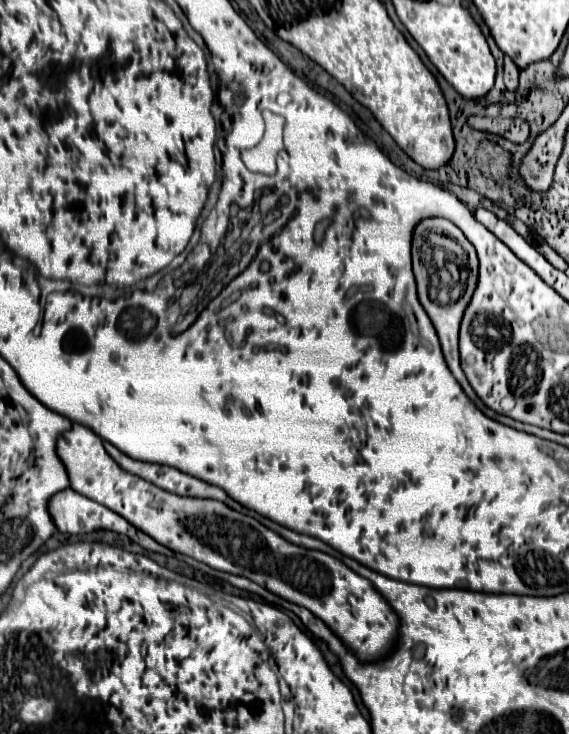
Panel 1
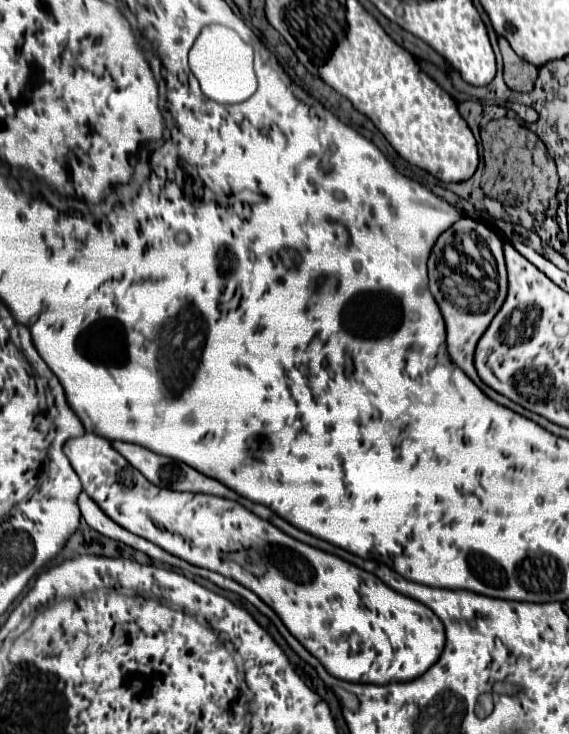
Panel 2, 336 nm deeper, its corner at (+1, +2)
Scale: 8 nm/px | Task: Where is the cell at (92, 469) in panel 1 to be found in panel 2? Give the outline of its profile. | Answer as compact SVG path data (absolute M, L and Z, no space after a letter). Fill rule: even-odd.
M85 434L79 438L71 438L63 450L73 470L81 478L83 490L99 504L99 508L111 520L115 520L129 532L157 544L169 554L175 554L185 562L191 562L193 566L201 566L207 570L215 570L223 576L235 578L235 582L259 594L259 598L263 598L263 602L267 602L279 614L291 634L295 634L295 638L299 638L299 642L303 642L303 646L311 650L311 654L315 654L315 658L319 658L325 670L331 672L335 678L357 684L409 682L425 674L439 660L445 648L443 622L435 616L435 612L431 612L431 608L395 592L393 588L387 588L375 574L365 572L341 560L339 556L333 556L287 536L271 522L255 516L233 500L223 500L219 496L209 494L171 492L167 488L153 486L139 470L135 470L123 456L119 456L119 452L111 446L109 440L101 436ZM253 548L261 548L261 558L257 554L259 564L255 572L253 568L249 570L249 566L255 564Z

